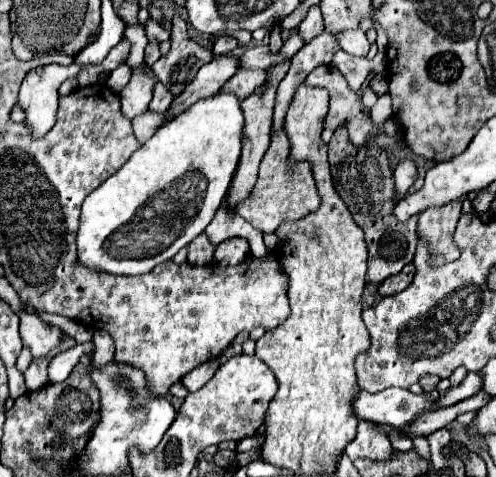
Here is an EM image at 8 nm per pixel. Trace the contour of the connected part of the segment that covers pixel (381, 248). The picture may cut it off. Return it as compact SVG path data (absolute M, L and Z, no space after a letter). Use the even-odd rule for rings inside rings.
M338 128L334 130L332 142L328 144L328 162L338 196L342 196L354 222L364 230L364 240L368 248L368 280L372 284L382 284L388 276L398 274L408 262L412 262L418 242L416 238L418 216L410 218L404 224L392 216L392 208L396 204L392 200L394 178L392 170L388 168L388 158L384 150L376 150L372 154L368 148L352 146L348 142L346 128Z

